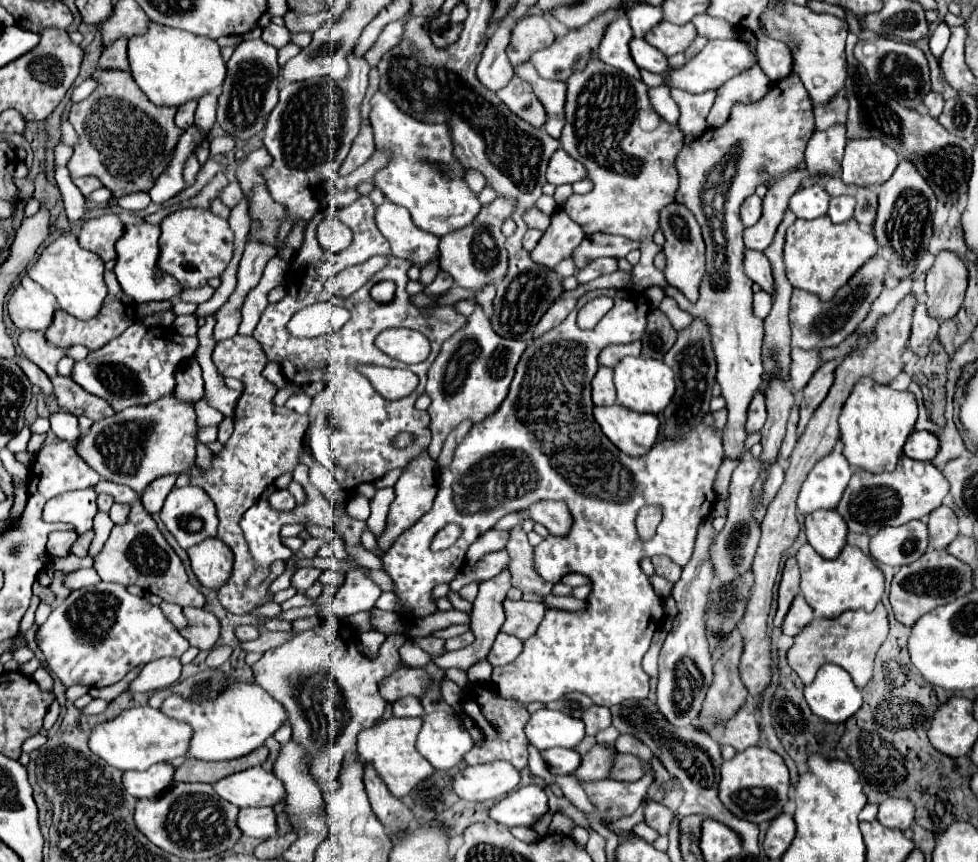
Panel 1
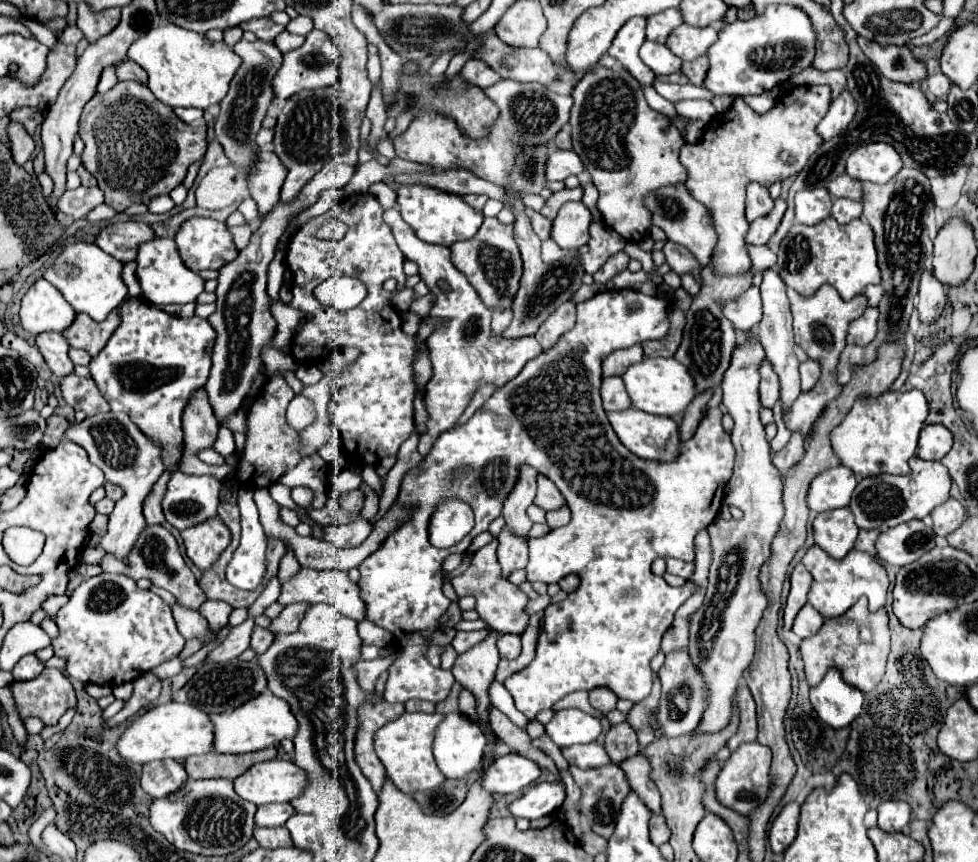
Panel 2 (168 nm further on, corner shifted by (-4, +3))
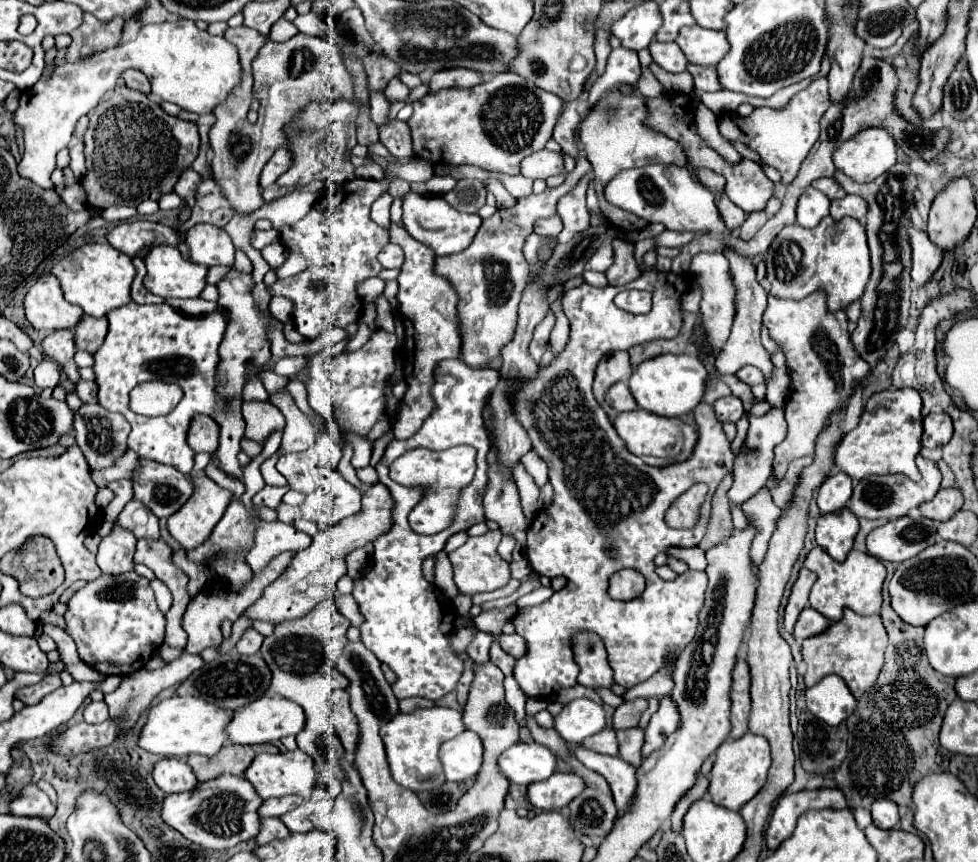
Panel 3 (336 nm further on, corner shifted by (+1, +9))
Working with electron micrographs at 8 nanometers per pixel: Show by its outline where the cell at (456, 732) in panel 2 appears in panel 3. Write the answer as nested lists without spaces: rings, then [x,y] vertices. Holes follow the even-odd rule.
[[[467,730],[457,738],[445,742],[439,750],[439,760],[449,782],[463,782],[475,778],[483,762],[483,744],[475,732]]]

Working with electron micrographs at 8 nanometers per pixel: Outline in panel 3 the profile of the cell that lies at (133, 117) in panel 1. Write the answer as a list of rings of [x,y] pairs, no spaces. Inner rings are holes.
[[[117,86],[107,100],[103,100],[93,112],[89,112],[91,124],[85,132],[85,158],[87,174],[81,186],[87,192],[87,204],[91,210],[103,210],[113,204],[139,206],[143,200],[159,200],[163,194],[173,192],[173,186],[181,172],[191,166],[199,152],[199,132],[197,124],[169,116],[157,104],[153,104],[145,94],[131,90],[127,86]]]

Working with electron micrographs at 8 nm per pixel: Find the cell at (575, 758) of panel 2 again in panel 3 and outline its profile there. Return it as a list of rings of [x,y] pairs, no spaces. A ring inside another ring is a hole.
[[[605,728],[605,730],[589,736],[589,738],[585,740],[585,744],[587,744],[591,750],[597,750],[599,754],[617,756],[617,752],[619,752],[619,744],[617,744],[615,732],[613,732],[611,728]]]

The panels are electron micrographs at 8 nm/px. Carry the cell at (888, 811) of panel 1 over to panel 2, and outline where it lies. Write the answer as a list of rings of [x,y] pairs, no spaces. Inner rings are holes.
[[[890,800],[878,806],[878,826],[886,832],[906,832],[912,820],[912,810],[906,802]]]

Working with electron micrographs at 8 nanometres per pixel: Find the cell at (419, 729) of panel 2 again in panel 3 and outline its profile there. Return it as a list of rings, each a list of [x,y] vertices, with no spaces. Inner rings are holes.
[[[433,706],[415,710],[413,714],[397,714],[391,722],[381,728],[381,738],[387,750],[387,760],[391,766],[393,780],[413,792],[435,790],[443,786],[445,774],[439,762],[439,748],[443,742],[465,732],[465,724],[461,720],[461,712],[447,706]]]

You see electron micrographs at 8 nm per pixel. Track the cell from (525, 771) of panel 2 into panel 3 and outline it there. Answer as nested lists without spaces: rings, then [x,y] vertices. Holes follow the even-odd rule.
[[[519,742],[501,754],[501,772],[515,784],[547,780],[557,766],[557,756],[543,744]]]

